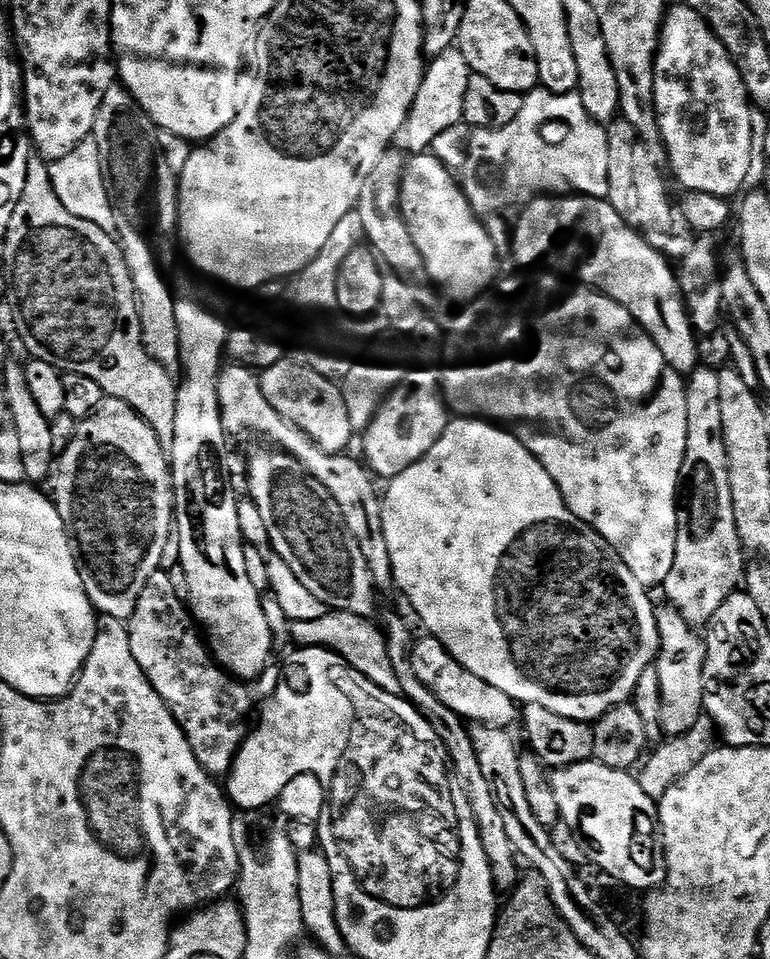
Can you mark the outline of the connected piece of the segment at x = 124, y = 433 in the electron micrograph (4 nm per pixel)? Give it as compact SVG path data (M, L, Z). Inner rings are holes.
M105 399L96 415L79 421L73 441L55 461L51 484L50 496L58 514L62 514L62 522L75 547L82 586L92 607L105 616L125 622L131 620L136 615L142 590L146 590L150 578L161 571L162 554L169 551L174 536L172 470L160 439L126 402Z

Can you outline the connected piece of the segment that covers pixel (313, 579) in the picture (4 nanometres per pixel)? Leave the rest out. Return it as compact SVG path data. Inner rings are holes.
M264 446L261 452L256 452L248 460L248 492L247 495L258 506L262 518L266 521L266 530L270 534L272 548L277 557L290 570L294 570L294 576L318 602L322 602L325 609L333 613L349 612L352 615L372 618L375 617L376 604L372 601L374 585L370 566L366 566L366 558L362 558L362 549L359 548L354 534L346 526L346 518L342 514L342 506L334 502L330 490L318 482L293 456L286 452L273 450Z

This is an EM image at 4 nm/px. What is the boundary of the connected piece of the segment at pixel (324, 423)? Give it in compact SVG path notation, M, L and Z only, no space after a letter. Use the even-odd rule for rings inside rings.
M291 362L265 368L259 373L259 377L266 402L270 402L270 406L274 406L274 410L278 410L278 414L282 414L286 422L306 433L319 448L331 456L339 456L351 449L348 447L352 444L354 431L345 393L337 381L327 380L310 368Z

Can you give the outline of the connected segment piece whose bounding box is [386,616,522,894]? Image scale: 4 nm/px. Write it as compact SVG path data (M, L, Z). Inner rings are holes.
M392 616L389 618L386 639L390 662L402 685L403 695L412 701L415 708L430 722L435 733L438 734L438 738L442 739L442 744L446 746L449 763L453 766L453 775L456 777L457 789L470 802L471 812L475 816L475 822L479 828L479 838L482 840L483 849L486 850L487 860L490 862L491 877L494 878L496 889L502 894L511 893L522 876L521 872L518 872L520 862L516 855L516 848L507 837L507 831L494 803L490 786L487 785L486 778L483 777L482 766L479 765L477 751L474 750L471 731L460 716L454 714L448 706L443 706L442 702L438 701L438 698L434 697L434 694L419 681L418 674L414 671L412 658L416 636L404 625L402 617Z

